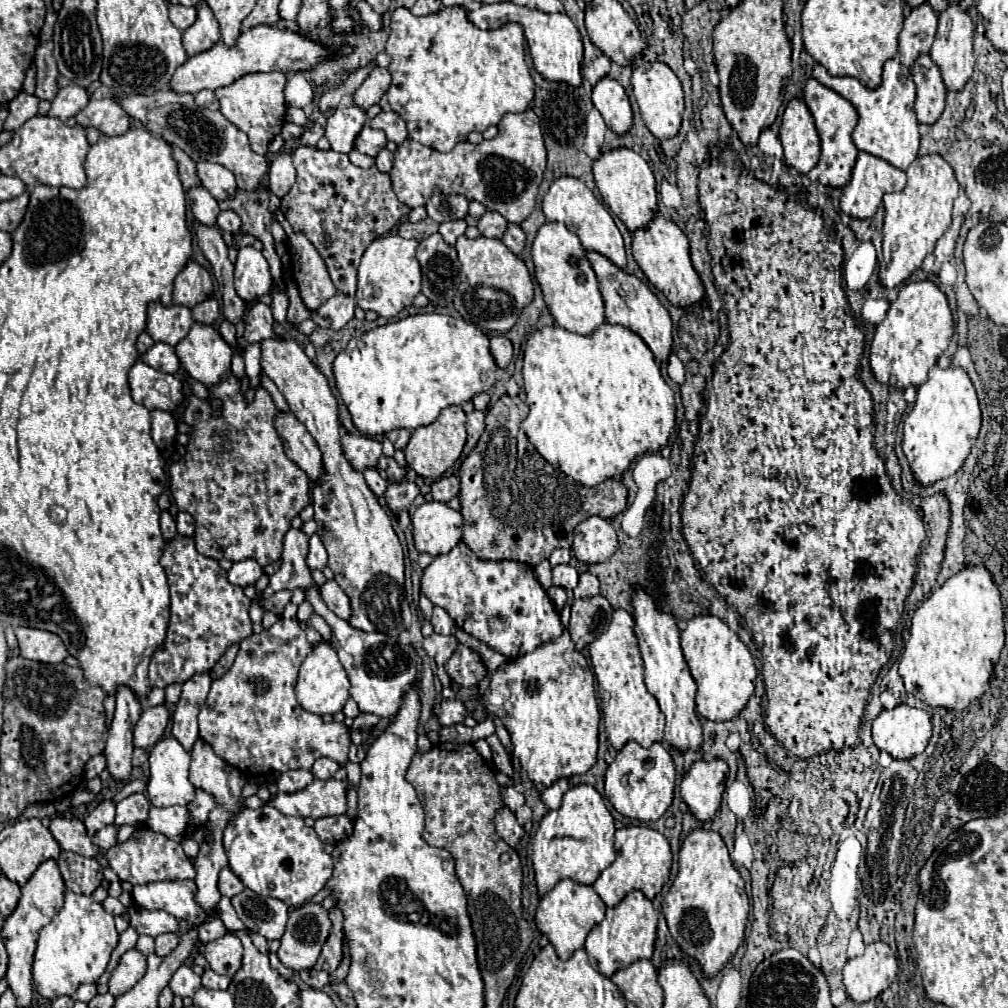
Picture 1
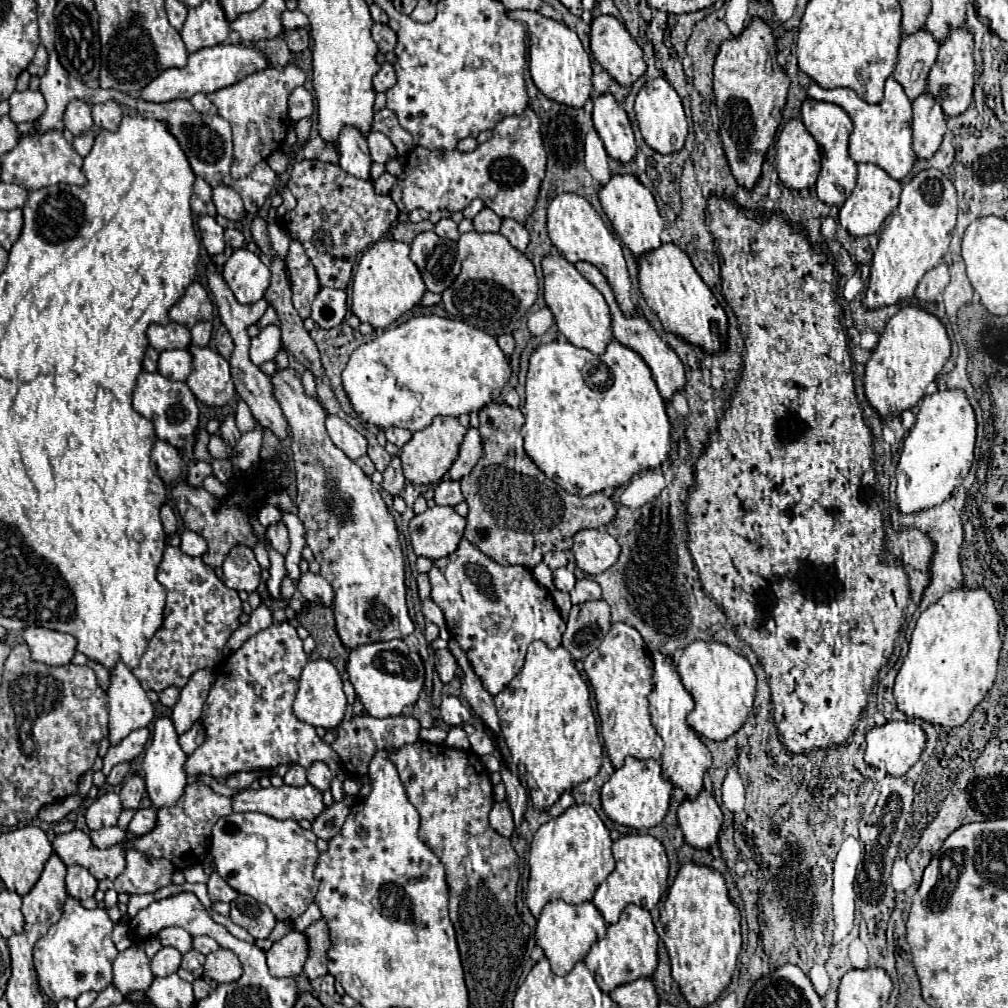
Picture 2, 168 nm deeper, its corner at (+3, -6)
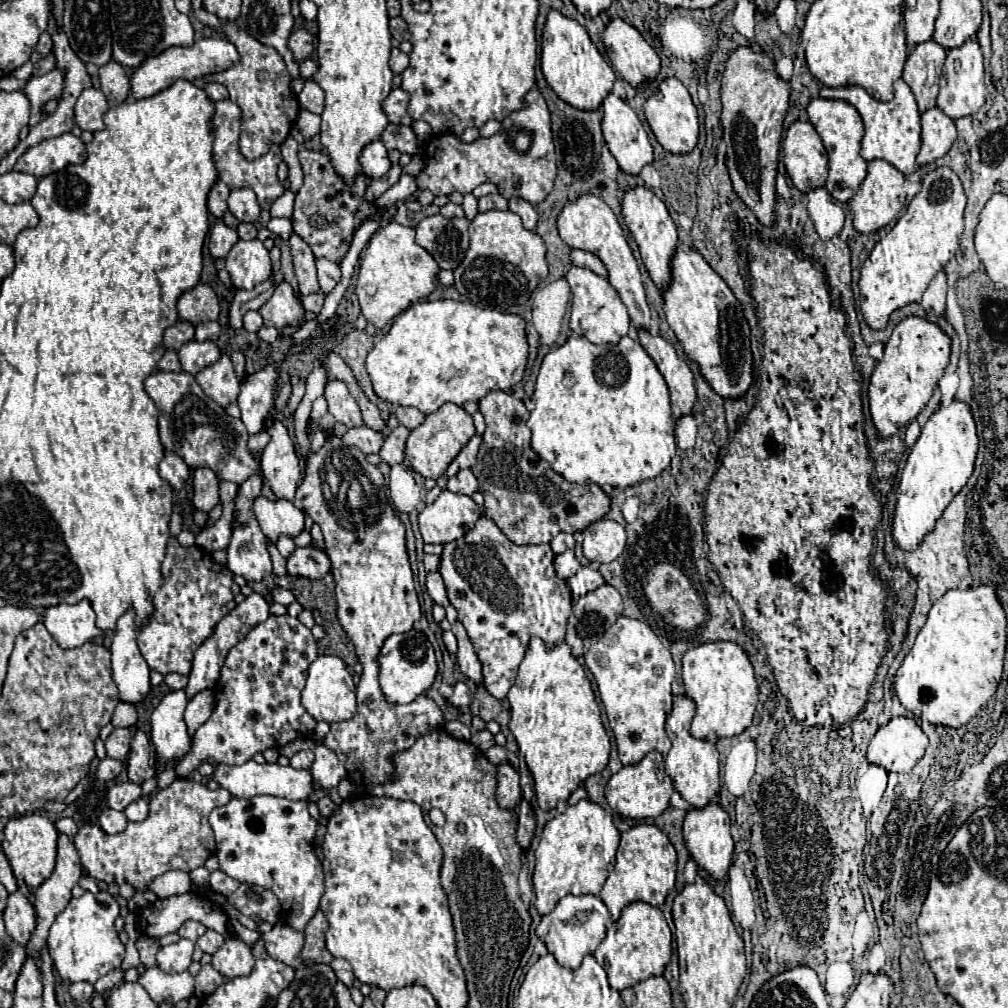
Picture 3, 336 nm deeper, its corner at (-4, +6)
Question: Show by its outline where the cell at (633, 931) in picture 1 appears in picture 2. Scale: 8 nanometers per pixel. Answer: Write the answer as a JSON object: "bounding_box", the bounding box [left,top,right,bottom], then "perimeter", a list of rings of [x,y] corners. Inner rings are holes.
{"bounding_box":[585,905,659,993],"perimeter":[[[627,905],[621,913],[621,919],[615,925],[607,927],[605,939],[597,941],[585,957],[585,965],[595,977],[603,993],[611,993],[615,987],[631,983],[639,977],[651,977],[657,967],[657,941],[659,935],[651,921],[647,909],[637,905]]]}

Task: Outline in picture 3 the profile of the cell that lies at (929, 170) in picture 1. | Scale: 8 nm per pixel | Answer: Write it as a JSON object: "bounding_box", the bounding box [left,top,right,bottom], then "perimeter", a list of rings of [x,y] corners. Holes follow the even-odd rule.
{"bounding_box":[858,167,966,329],"perimeter":[[[938,167],[922,177],[920,193],[914,195],[904,215],[896,221],[890,233],[876,243],[862,265],[858,283],[862,293],[860,309],[872,329],[886,327],[894,309],[920,301],[934,273],[954,257],[964,229],[964,207],[966,193],[958,175],[950,167]]]}

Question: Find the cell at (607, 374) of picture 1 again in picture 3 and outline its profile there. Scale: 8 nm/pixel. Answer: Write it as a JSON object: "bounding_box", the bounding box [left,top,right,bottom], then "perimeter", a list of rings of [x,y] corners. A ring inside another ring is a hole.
{"bounding_box":[528,335,676,487],"perimeter":[[[570,335],[564,345],[546,353],[534,387],[534,409],[528,419],[532,449],[570,483],[630,487],[660,475],[676,453],[674,417],[662,373],[642,345],[622,337],[616,345],[594,345],[586,337]]]}

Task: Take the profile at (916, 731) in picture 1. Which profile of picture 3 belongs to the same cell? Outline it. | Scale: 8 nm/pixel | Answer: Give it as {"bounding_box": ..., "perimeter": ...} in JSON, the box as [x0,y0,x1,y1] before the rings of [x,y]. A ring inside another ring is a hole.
{"bounding_box":[868,717,928,771],"perimeter":[[[894,717],[872,737],[868,761],[886,771],[910,771],[924,755],[928,737],[912,717]]]}

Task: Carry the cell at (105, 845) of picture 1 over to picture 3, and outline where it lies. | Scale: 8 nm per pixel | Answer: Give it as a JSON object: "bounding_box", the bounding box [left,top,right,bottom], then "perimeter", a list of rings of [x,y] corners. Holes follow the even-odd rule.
{"bounding_box":[100,809,128,835],"perimeter":[[[104,809],[102,815],[100,815],[100,827],[110,833],[110,835],[116,835],[116,833],[122,833],[128,825],[128,819],[124,813],[120,811],[114,811],[114,809]]]}

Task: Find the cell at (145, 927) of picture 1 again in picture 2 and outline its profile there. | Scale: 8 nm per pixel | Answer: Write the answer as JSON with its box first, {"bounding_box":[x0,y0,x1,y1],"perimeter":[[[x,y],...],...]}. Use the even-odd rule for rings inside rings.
{"bounding_box":[157,927,193,953],"perimeter":[[[167,927],[167,929],[163,929],[163,931],[157,935],[157,939],[161,941],[161,945],[175,947],[175,949],[181,951],[181,953],[191,951],[191,941],[193,941],[193,937],[191,937],[185,929],[181,929],[181,927]]]}

